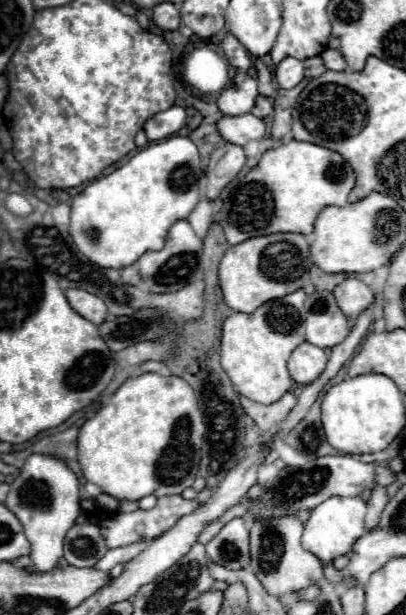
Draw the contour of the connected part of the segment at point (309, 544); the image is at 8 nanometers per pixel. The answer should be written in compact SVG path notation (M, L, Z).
M332 496L320 506L316 506L304 526L302 534L302 546L304 550L312 552L316 558L320 558L324 564L332 564L334 558L348 554L354 546L354 542L366 534L364 528L364 516L366 516L366 502L362 498L340 498Z

